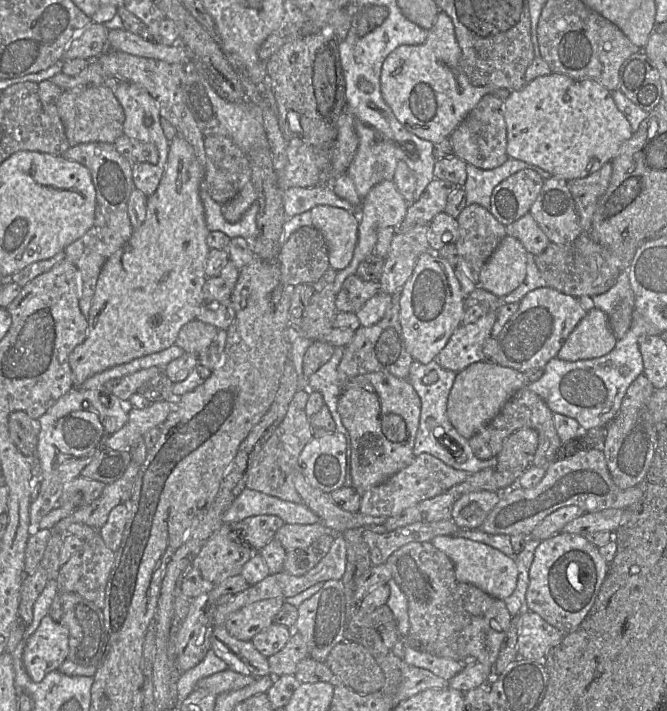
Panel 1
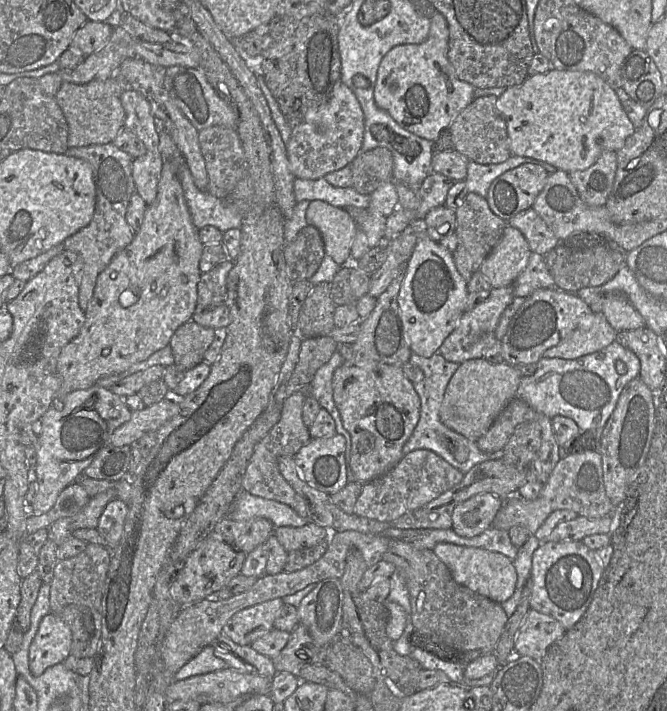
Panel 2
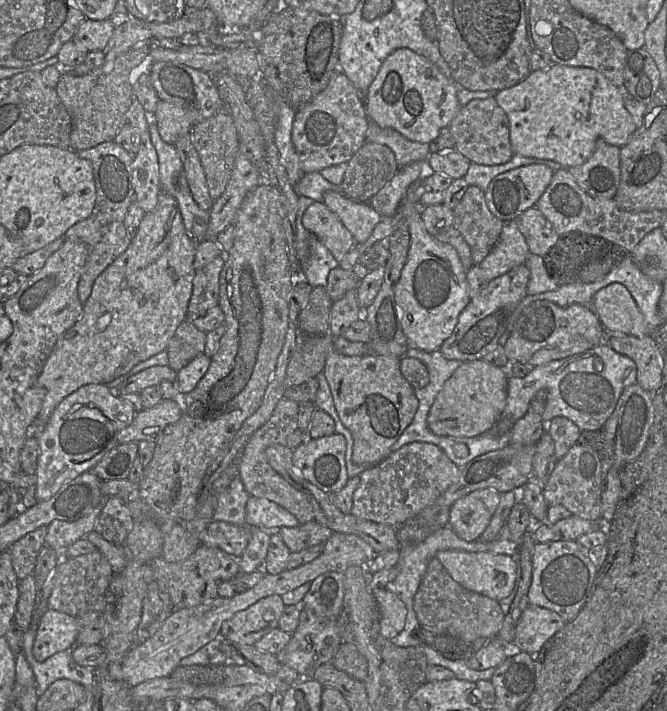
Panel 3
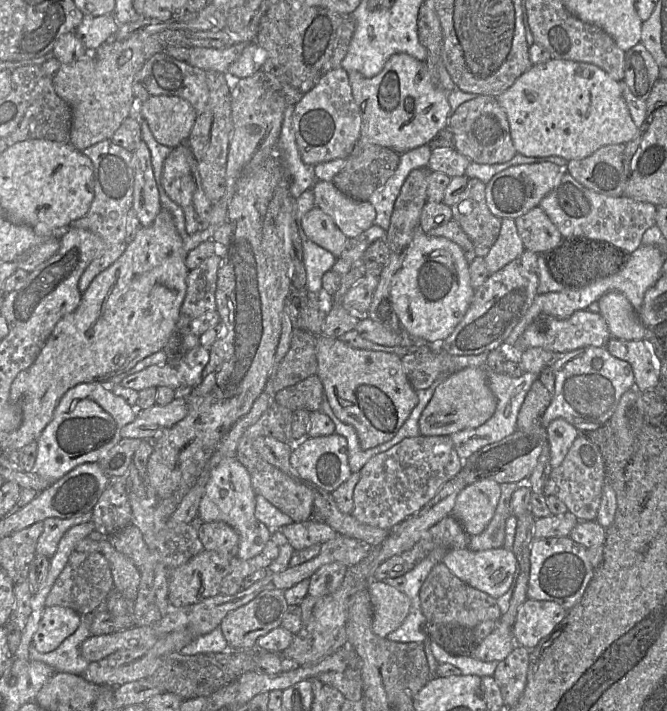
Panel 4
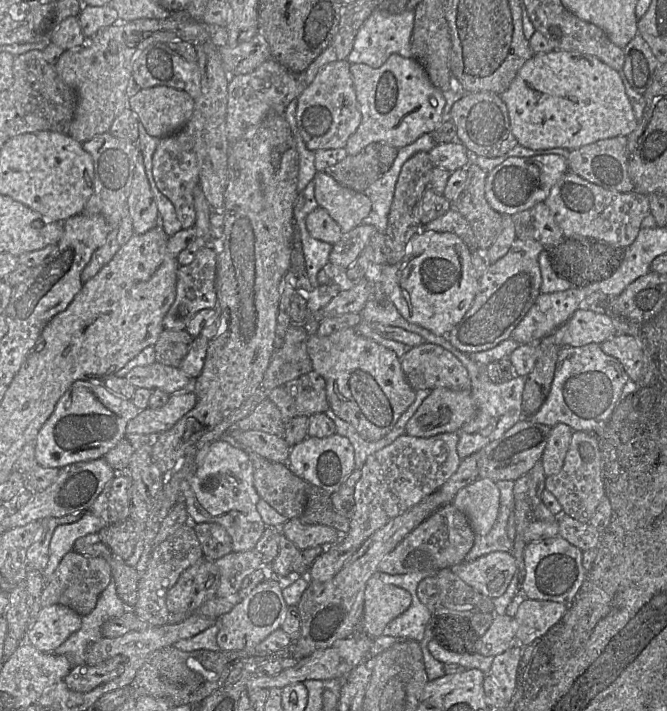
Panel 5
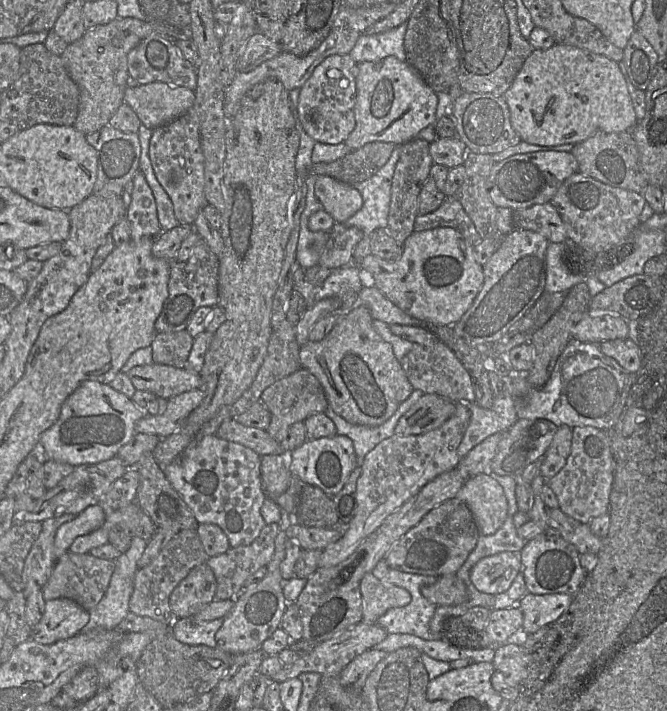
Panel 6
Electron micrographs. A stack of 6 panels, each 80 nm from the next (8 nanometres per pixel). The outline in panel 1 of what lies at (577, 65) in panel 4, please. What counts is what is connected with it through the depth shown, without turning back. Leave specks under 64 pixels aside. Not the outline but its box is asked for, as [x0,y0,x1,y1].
[503,72,633,180]

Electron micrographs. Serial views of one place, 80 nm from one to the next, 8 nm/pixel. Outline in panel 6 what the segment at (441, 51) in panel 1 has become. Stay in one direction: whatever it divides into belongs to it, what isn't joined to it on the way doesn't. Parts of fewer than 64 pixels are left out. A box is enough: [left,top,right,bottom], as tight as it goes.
[345,56,437,150]

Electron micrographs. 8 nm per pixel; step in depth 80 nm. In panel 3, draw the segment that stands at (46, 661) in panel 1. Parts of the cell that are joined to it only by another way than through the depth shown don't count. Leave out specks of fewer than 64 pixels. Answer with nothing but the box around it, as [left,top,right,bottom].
[33,609,78,662]

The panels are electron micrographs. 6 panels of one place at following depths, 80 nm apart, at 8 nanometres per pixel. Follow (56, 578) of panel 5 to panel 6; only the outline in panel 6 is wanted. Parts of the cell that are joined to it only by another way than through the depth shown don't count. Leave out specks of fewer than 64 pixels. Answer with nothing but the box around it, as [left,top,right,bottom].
[42,551,115,612]

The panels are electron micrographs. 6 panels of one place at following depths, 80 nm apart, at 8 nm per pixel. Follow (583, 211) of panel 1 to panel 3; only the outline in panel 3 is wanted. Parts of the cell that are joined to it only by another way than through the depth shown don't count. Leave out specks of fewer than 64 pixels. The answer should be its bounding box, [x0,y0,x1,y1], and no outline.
[567,139,621,198]

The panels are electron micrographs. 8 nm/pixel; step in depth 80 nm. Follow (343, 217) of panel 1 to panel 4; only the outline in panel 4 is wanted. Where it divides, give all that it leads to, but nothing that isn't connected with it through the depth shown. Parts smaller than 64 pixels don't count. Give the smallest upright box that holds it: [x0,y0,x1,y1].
[302,206,348,258]

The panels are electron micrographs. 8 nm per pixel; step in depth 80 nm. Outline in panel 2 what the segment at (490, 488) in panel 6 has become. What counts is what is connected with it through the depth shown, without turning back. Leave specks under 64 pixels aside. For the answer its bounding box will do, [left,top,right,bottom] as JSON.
[452,493,502,538]

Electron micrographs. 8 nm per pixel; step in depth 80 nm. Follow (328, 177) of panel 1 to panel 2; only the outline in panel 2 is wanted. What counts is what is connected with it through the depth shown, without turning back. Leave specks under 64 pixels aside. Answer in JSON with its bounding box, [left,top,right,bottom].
[286,82,364,180]

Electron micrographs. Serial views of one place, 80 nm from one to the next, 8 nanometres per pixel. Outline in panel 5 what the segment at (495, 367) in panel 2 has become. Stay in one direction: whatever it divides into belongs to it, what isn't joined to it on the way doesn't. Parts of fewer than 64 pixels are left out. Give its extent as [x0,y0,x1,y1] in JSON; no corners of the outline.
[406,388,476,437]

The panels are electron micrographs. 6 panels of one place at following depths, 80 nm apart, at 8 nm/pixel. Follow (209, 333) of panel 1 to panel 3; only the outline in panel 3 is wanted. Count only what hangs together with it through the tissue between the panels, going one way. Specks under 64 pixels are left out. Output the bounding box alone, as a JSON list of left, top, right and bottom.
[166,321,205,372]

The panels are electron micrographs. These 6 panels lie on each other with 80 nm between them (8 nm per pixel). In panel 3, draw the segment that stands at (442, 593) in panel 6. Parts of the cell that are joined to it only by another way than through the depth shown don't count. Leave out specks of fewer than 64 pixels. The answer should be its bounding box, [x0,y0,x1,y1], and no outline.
[413,557,504,642]

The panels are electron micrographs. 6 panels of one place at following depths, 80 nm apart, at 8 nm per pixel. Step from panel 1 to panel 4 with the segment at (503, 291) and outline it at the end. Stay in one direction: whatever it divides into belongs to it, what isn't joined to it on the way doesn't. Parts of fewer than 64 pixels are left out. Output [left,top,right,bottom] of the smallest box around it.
[484,218,525,274]

